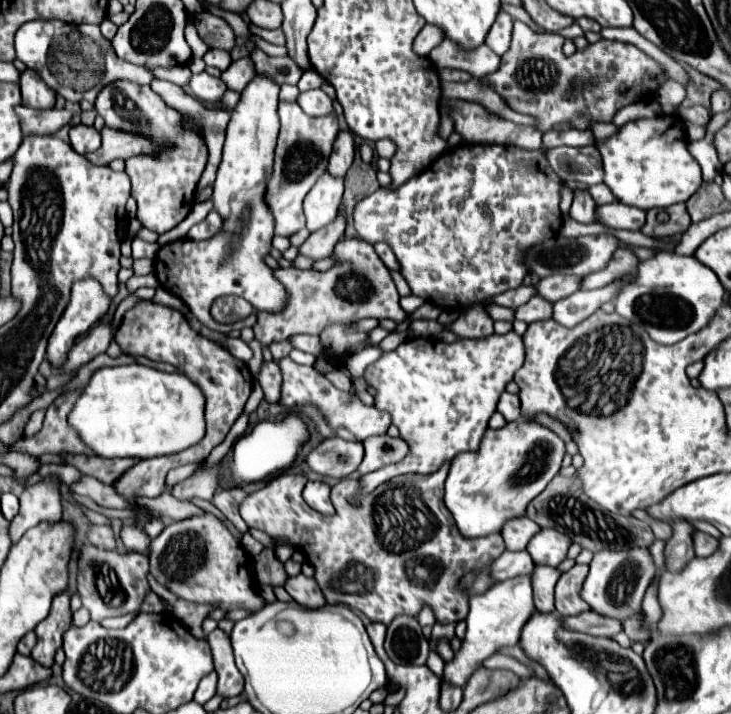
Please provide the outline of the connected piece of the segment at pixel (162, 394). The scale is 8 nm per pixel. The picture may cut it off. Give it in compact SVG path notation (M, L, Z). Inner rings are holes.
M137 363L93 373L69 413L69 427L99 457L151 459L195 445L205 435L205 397L181 373L163 373Z

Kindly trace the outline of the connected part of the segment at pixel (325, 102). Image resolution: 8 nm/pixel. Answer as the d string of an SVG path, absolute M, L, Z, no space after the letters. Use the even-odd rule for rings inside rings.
M311 89L311 91L299 93L297 103L299 103L301 109L303 109L307 115L311 115L311 117L321 117L321 115L333 113L331 97L329 97L327 93L323 93L321 89Z

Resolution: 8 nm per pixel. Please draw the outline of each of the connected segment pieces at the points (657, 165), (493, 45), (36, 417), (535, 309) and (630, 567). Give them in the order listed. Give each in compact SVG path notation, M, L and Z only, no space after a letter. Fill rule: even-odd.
M677 115L635 119L611 137L595 141L605 169L605 185L625 205L639 209L685 203L701 187L701 167L687 149L685 125Z
M501 11L497 15L497 21L493 23L493 29L489 31L489 37L485 39L485 45L497 55L505 55L511 47L511 25L511 15Z
M40 409L35 411L27 424L24 427L23 435L27 437L33 436L37 431L39 431L43 425L43 419L45 417L46 409Z
M531 297L525 305L515 309L515 319L525 323L533 323L539 319L549 319L549 317L551 317L551 305L541 301L539 297Z
M649 549L595 553L589 575L581 589L581 599L591 607L591 611L595 611L603 617L613 617L623 623L625 619L629 619L641 611L641 601L653 579L655 569L657 567L653 565Z

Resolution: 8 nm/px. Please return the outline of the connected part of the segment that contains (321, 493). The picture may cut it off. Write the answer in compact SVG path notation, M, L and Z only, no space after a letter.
M307 481L305 489L303 489L303 499L309 507L313 507L315 511L323 513L323 515L333 515L335 509L329 501L329 491L331 487L327 483L321 481Z

